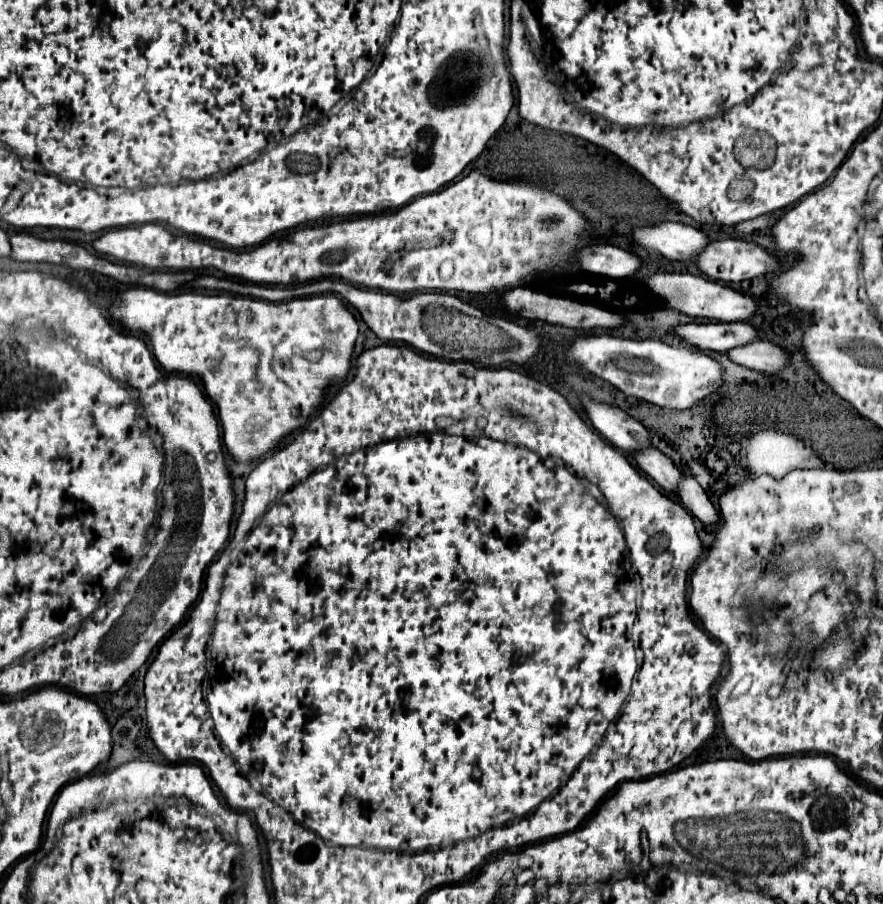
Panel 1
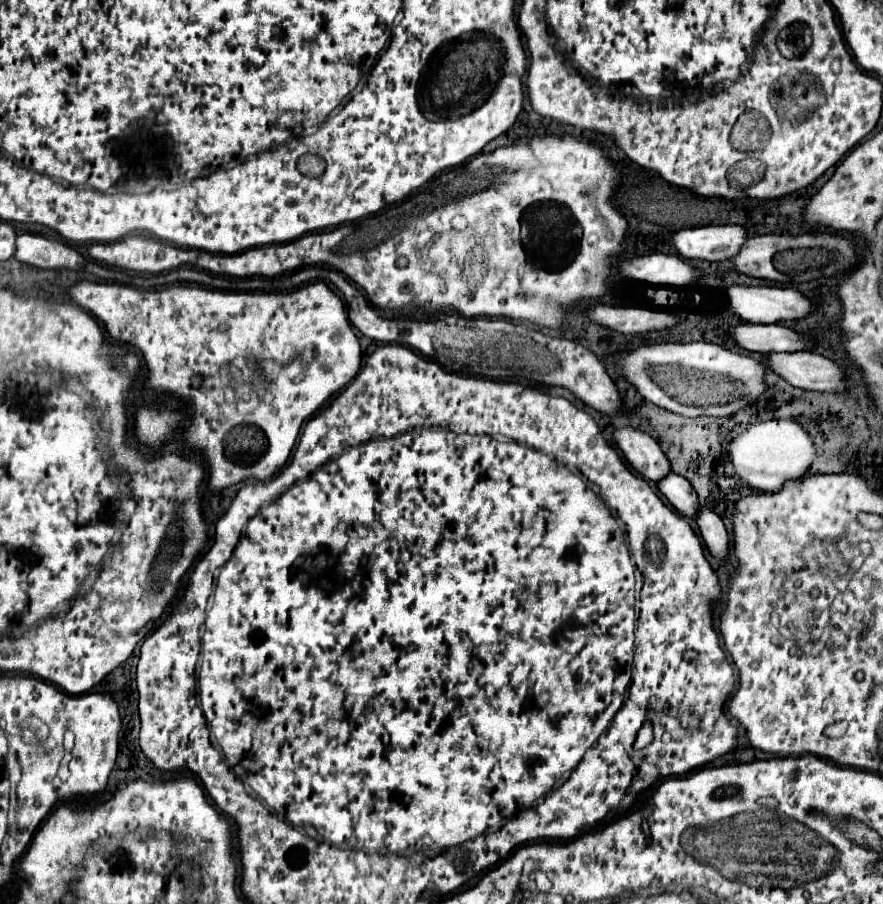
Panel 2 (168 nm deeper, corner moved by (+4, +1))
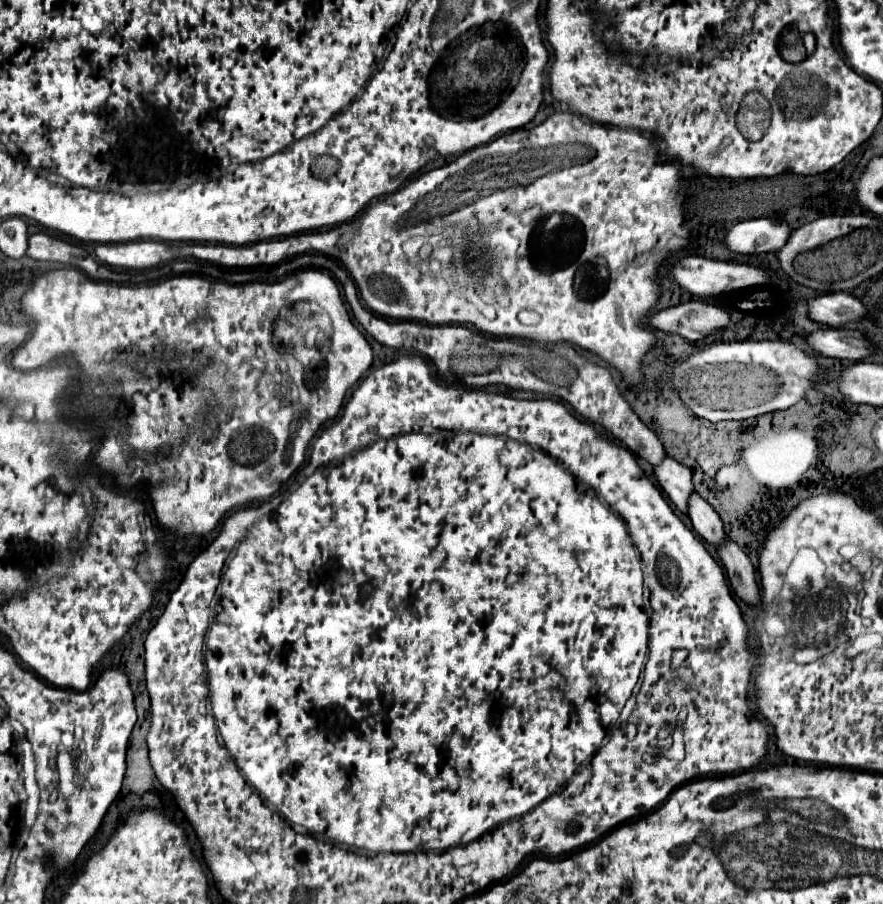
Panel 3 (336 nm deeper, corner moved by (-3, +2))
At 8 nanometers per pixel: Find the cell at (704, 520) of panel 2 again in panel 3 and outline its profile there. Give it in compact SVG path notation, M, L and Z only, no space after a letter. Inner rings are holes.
M727 540L723 548L719 548L719 556L727 568L727 578L733 592L749 606L757 608L761 604L761 592L755 582L755 570L751 560L733 540Z

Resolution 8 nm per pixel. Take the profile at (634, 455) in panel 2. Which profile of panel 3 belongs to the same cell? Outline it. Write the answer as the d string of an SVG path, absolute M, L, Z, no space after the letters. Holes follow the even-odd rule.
M667 456L663 460L663 464L655 468L655 476L657 476L661 488L671 498L671 502L683 514L687 514L687 500L689 500L691 492L695 492L693 482L691 482L691 470L683 464L679 464L677 460L673 460L671 456Z

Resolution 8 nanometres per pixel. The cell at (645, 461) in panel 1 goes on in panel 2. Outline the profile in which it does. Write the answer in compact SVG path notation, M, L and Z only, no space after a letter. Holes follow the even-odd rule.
M670 471L666 477L658 481L658 489L670 501L670 505L674 505L678 513L686 517L694 517L696 507L698 507L698 495L696 491L692 495L692 485L688 483L688 479Z

